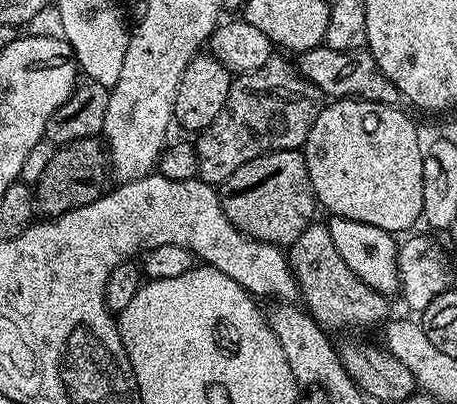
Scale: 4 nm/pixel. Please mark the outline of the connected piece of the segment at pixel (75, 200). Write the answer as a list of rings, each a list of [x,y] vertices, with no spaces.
[[[101,138],[81,139],[71,143],[61,144],[55,150],[52,161],[48,161],[48,166],[44,173],[40,173],[40,181],[36,185],[36,207],[39,212],[43,211],[43,216],[57,217],[68,213],[72,209],[80,209],[92,201],[96,201],[107,190],[106,178],[111,178],[110,161],[107,148]]]

